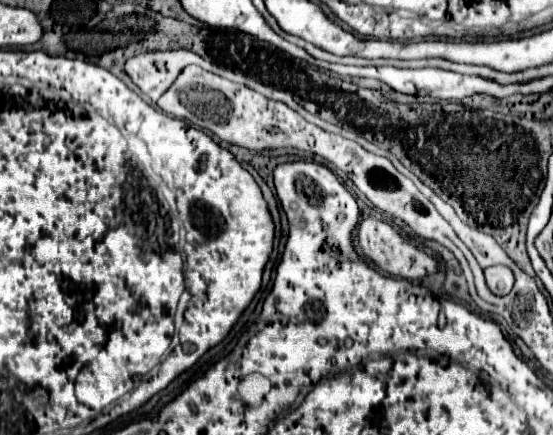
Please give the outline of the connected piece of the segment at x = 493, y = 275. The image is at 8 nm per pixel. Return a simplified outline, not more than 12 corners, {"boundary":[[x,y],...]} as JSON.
{"boundary":[[484,268],[490,292],[506,296],[514,284],[510,268]]}

